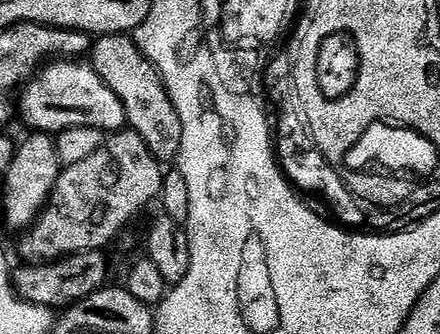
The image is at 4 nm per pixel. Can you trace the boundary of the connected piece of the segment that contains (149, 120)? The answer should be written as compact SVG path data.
M131 34L98 35L92 39L90 65L114 93L122 101L122 109L126 109L126 124L142 141L146 141L146 149L154 153L161 165L172 165L180 158L182 149L182 121L178 117L178 109L174 109L174 101L170 101L170 93L158 73L158 69L138 49L135 38Z

